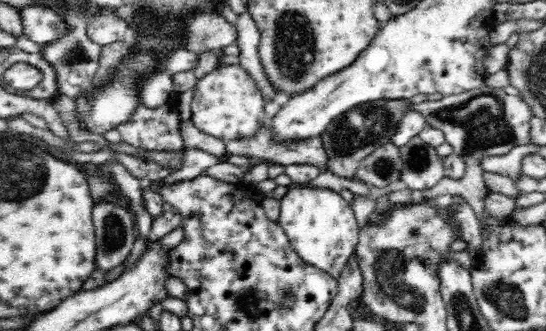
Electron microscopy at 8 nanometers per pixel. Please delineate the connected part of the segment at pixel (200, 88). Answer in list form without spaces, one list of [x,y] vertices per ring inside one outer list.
[[[220,64],[213,72],[203,76],[193,88],[190,104],[190,121],[197,130],[224,141],[252,137],[263,125],[270,125],[271,120],[265,119],[267,102],[262,97],[256,82],[241,65]]]

